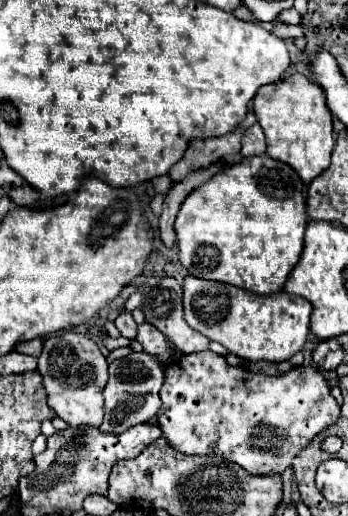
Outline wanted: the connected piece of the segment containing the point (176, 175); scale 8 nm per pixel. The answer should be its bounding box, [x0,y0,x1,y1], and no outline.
[168,110,254,182]

